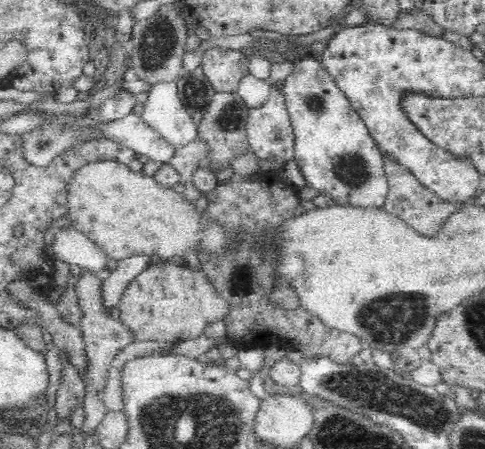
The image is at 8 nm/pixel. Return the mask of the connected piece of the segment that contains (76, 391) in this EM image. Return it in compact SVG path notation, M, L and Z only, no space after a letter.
M58 350L59 364L62 370L58 372L58 390L56 394L55 410L57 418L70 419L76 407L82 407L86 398L84 380L72 358L69 358L69 350Z

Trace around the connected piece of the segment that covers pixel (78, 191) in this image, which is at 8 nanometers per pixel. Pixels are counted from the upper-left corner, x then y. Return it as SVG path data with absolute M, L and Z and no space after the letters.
M99 159L80 166L72 174L67 190L66 200L70 206L67 218L79 232L100 246L110 260L120 262L138 254L173 260L173 257L183 257L189 251L196 254L197 245L206 248L206 252L220 252L223 250L223 244L227 242L227 234L224 234L219 226L203 228L201 214L185 200L182 193L159 186L153 177L150 178L144 172L130 170L128 165L114 159Z

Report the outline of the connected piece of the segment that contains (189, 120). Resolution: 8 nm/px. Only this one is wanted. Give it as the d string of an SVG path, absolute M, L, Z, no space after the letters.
M176 80L150 86L141 117L177 148L198 135L198 125L180 100Z

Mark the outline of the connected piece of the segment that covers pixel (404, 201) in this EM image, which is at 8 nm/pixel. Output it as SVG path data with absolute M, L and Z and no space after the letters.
M384 154L384 168L387 174L387 183L389 192L383 208L389 213L400 218L409 228L416 230L424 236L437 237L442 234L442 229L446 228L446 220L464 209L468 203L450 203L440 199L434 191L420 183L420 180L414 176L412 170L407 166L402 166L393 155Z

